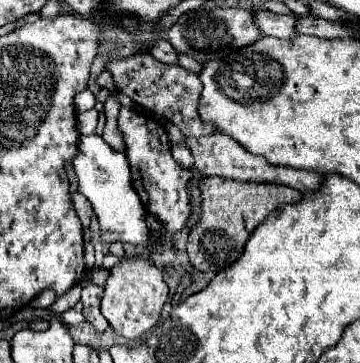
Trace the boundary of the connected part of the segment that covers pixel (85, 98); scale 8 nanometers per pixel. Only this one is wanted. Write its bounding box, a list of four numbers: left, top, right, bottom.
[74,89,96,113]

